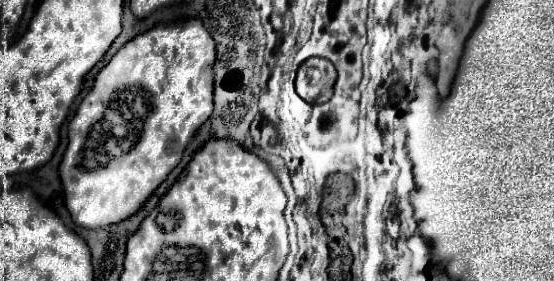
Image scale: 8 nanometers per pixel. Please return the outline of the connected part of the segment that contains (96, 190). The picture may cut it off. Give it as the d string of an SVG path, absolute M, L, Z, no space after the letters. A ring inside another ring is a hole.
M199 18L155 26L129 40L97 74L93 90L69 122L69 146L59 166L71 218L83 228L103 228L133 216L179 164L187 142L213 112L215 42Z

